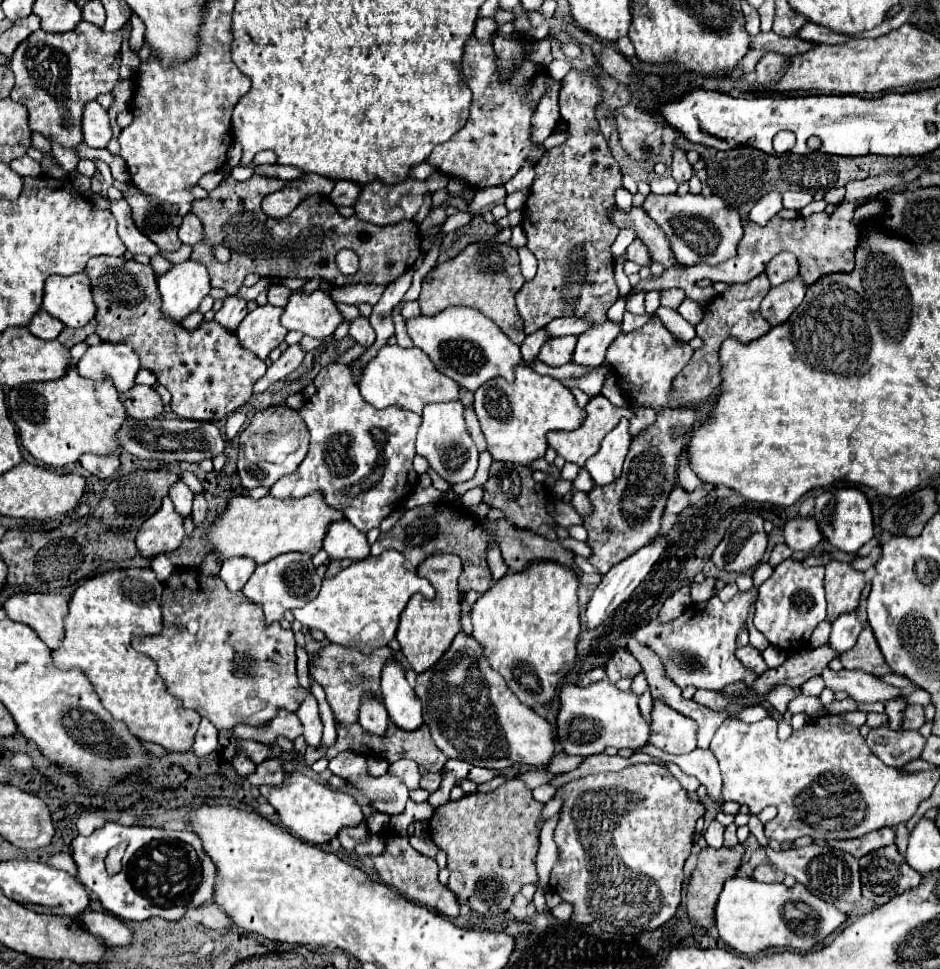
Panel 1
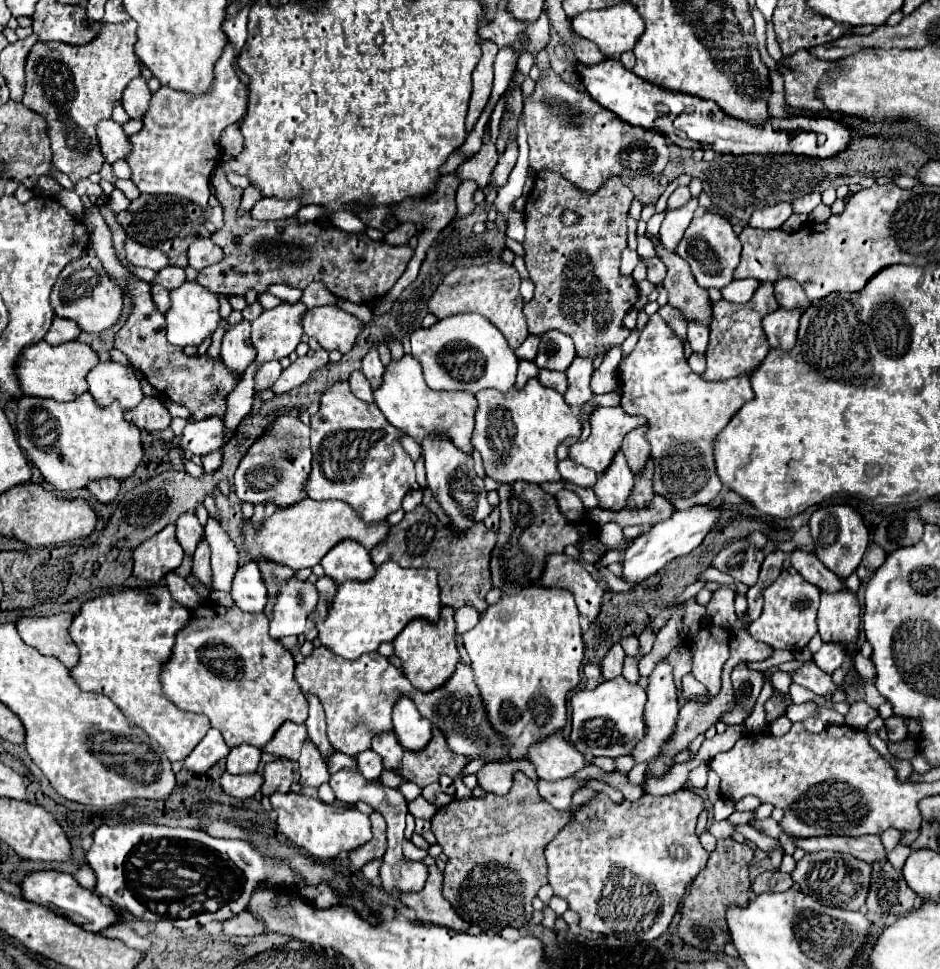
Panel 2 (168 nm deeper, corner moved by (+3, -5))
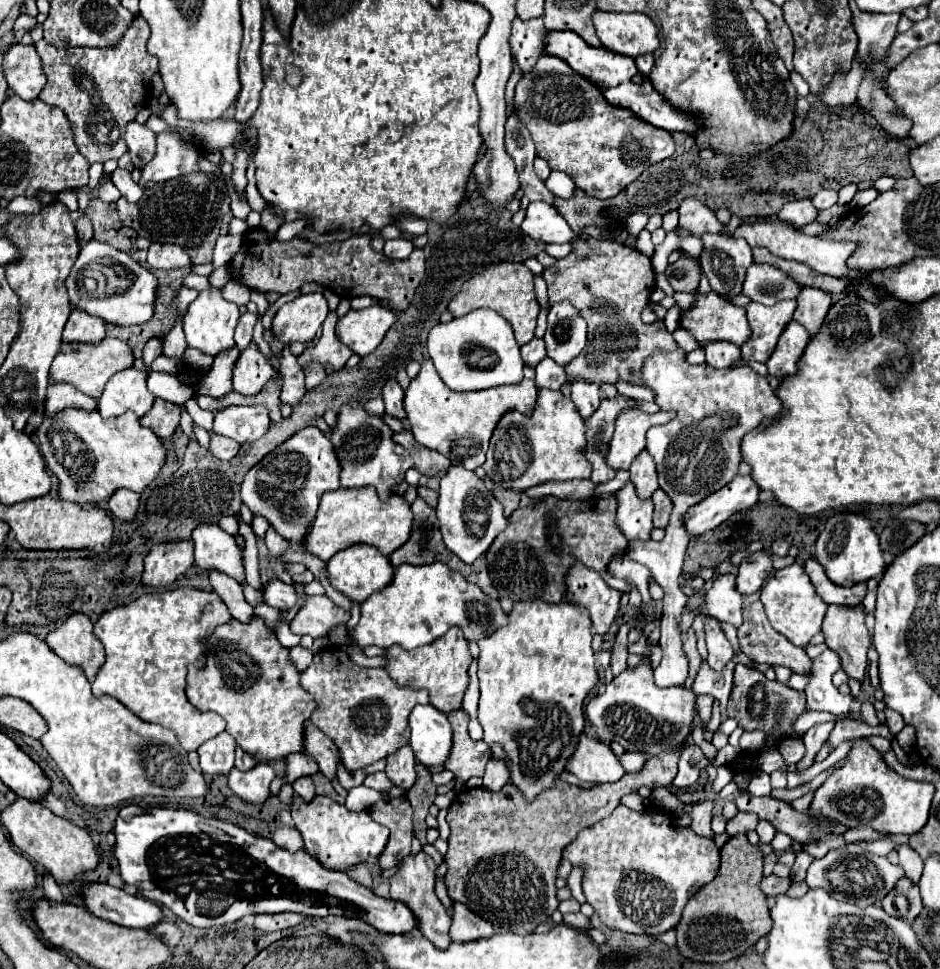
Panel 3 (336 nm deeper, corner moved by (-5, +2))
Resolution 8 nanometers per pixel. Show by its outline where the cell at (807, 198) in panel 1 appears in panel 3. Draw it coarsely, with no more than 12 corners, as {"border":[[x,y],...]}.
{"border":[[824,189],[812,199],[816,209],[836,205],[838,193]]}

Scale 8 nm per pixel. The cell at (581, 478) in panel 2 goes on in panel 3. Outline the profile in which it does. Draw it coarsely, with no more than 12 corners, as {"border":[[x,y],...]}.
{"border":[[630,397],[602,399],[586,421],[586,459],[592,481],[606,483],[616,471],[606,453],[614,421],[624,409],[636,409]]}

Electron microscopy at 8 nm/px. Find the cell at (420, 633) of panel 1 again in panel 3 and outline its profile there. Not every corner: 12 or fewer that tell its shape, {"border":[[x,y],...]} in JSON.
{"border":[[460,627],[411,651],[386,649],[400,687],[462,707],[472,655]]}

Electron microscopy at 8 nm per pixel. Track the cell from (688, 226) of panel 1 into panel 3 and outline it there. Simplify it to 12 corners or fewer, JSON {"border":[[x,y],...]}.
{"border":[[704,235],[700,265],[732,301],[754,263],[744,239]]}

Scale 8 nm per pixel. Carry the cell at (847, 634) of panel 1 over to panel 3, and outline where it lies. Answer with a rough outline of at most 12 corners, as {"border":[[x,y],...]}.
{"border":[[824,651],[812,659],[804,689],[808,709],[846,715],[852,697],[840,695],[832,675],[840,657]]}

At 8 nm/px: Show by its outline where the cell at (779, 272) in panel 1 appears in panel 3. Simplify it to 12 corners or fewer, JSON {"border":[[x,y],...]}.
{"border":[[804,287],[796,301],[794,321],[810,337],[826,319],[832,295]]}

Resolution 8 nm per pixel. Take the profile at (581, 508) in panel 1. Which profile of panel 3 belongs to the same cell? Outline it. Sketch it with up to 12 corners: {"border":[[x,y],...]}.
{"border":[[662,489],[654,491],[654,527],[664,529],[672,501]]}

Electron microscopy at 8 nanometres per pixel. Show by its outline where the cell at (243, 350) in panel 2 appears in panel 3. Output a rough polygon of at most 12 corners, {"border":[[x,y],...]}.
{"border":[[252,341],[234,365],[234,391],[258,395],[276,379]]}

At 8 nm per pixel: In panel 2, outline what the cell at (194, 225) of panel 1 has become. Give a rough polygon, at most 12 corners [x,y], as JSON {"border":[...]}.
{"border":[[196,238],[188,264],[196,270],[216,264],[224,252],[210,238]]}

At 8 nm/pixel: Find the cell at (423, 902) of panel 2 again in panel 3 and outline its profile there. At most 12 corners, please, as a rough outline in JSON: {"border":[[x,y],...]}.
{"border":[[454,903],[450,937],[470,943],[494,935],[492,923]]}

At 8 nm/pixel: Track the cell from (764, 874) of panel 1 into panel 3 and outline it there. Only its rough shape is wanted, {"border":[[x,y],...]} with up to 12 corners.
{"border":[[768,875],[760,883],[766,897],[786,893],[790,879]]}

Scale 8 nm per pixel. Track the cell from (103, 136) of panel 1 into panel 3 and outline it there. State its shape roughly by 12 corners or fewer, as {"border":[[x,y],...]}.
{"border":[[128,123],[126,143],[136,169],[156,155],[156,133]]}

